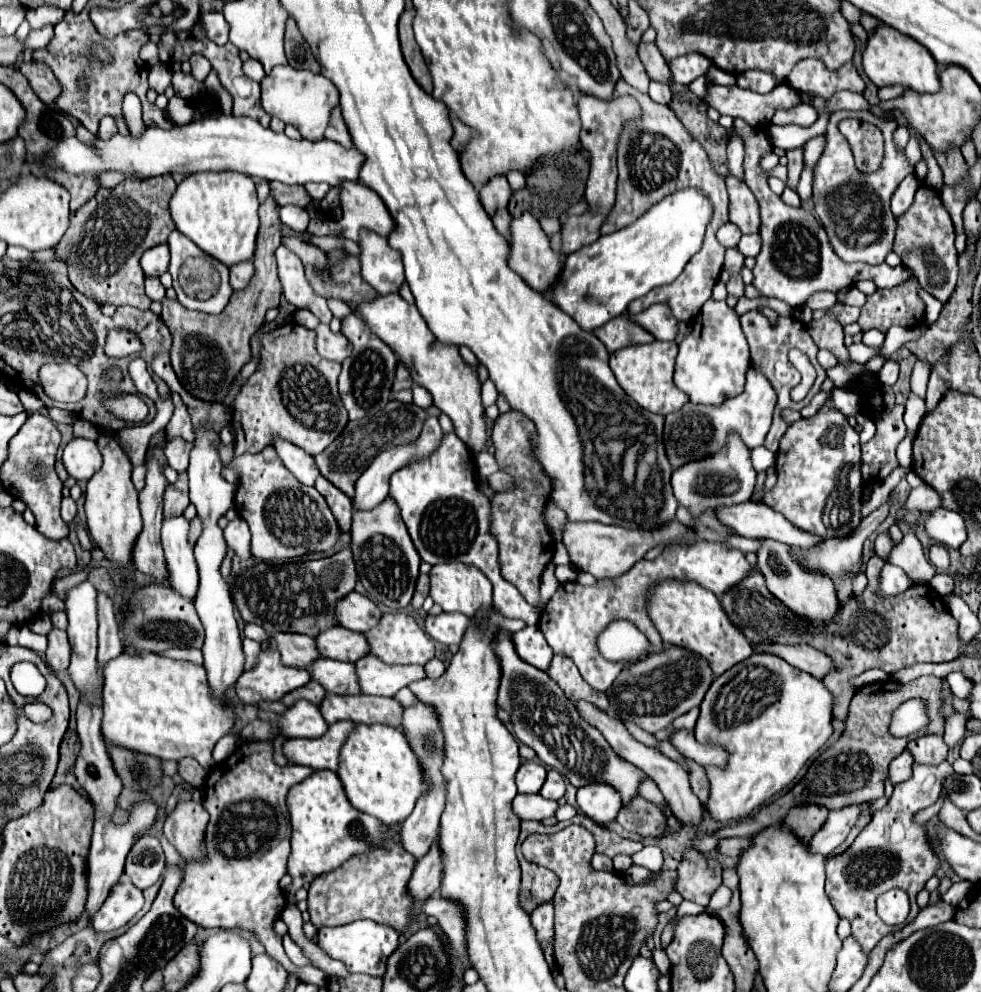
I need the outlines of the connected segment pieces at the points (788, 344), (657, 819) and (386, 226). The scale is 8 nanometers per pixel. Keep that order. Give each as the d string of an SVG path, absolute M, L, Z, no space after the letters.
M751 310L751 312L747 312L747 314L741 316L741 328L743 328L743 334L747 336L747 342L749 342L750 357L753 366L759 368L765 374L765 378L771 382L771 386L777 392L777 406L775 406L775 414L773 414L773 426L771 426L771 430L767 434L767 438L765 438L765 448L769 448L771 452L777 452L779 440L781 440L781 436L787 430L787 424L781 420L781 410L789 408L800 411L807 406L812 398L820 392L821 385L825 378L827 378L827 374L823 368L817 367L817 377L808 396L798 404L797 402L793 402L789 398L789 390L793 386L797 386L797 380L795 382L791 380L791 368L787 364L787 352L791 348L797 348L797 350L805 352L811 360L815 360L815 354L817 354L817 346L813 344L813 340L809 336L809 332L805 330L805 326L799 320L795 320L795 318L783 318L783 316L779 316L779 320L777 320L777 324L773 328L773 324L769 324L769 320L759 310Z
M635 796L619 810L617 822L625 830L637 832L641 836L663 836L665 832L665 816L655 804L649 804L641 796Z
M351 180L339 184L339 188L339 200L343 210L343 218L339 220L339 224L345 238L357 242L361 228L369 228L379 236L389 236L393 232L395 222L385 202L371 188L365 188L361 182Z

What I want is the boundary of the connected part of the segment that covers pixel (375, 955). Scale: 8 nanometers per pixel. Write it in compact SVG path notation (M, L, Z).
M357 920L335 928L319 928L317 932L317 944L327 956L345 962L349 972L363 972L371 976L385 974L385 962L391 956L391 952L397 948L397 938L399 934L393 928L381 926L371 920Z

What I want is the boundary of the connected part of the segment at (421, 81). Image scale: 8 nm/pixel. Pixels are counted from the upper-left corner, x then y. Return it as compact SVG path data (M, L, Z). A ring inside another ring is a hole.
M405 10L401 20L399 20L399 42L401 42L401 52L403 52L403 58L415 78L415 82L427 92L431 94L433 92L433 82L431 82L431 76L429 76L429 68L425 64L425 58L415 42L415 36L413 36L413 18L415 18L415 10Z

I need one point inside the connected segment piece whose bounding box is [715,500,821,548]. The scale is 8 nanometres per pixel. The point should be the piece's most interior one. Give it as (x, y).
(752, 519)

